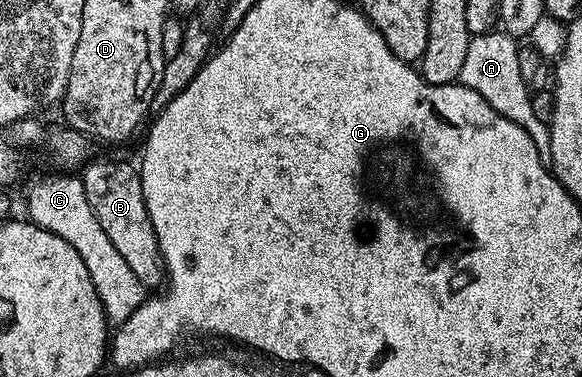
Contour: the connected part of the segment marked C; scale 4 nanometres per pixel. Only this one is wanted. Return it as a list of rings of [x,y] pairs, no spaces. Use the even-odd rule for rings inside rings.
[[[74,173],[54,174],[58,175],[46,175],[31,185],[30,192],[26,195],[29,222],[48,229],[48,233],[56,233],[56,237],[64,237],[64,241],[68,241],[68,245],[72,245],[72,249],[80,253],[89,275],[92,276],[92,285],[96,285],[107,324],[121,325],[146,300],[148,289],[142,284],[140,277],[132,273],[128,261],[120,257],[116,245],[112,245],[108,233],[104,233],[104,228],[100,226],[100,221],[96,221],[96,213],[92,213],[92,205],[88,205],[81,178]]]

